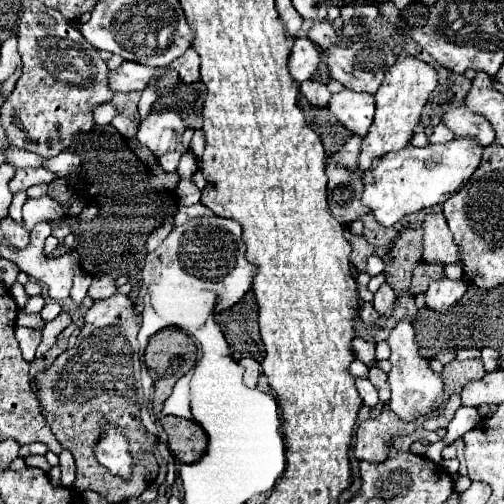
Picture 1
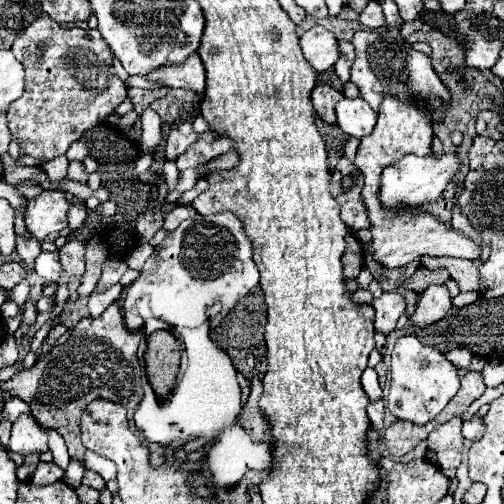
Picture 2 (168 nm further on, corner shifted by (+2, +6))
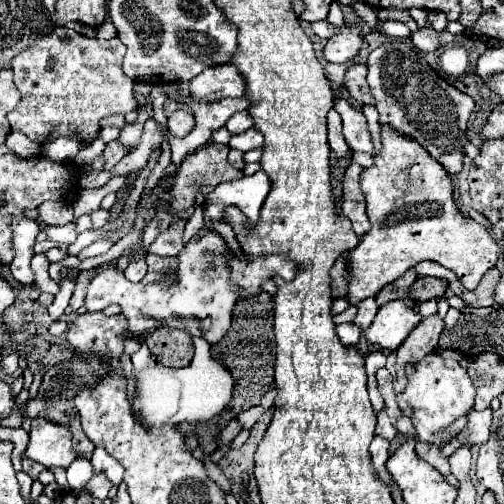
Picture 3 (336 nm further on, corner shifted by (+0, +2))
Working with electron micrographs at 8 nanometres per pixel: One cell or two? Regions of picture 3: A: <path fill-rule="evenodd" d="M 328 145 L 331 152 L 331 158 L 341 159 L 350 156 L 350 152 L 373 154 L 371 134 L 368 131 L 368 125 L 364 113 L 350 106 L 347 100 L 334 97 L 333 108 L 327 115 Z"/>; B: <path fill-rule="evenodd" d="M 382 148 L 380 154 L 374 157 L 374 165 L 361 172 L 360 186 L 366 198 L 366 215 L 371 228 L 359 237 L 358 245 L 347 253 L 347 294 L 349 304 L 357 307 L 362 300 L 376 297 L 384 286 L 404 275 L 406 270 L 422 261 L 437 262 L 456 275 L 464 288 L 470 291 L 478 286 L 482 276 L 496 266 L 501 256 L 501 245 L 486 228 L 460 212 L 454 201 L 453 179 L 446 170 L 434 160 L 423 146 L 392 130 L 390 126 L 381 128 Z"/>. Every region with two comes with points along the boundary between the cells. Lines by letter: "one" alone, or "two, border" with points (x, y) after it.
A: two, border (333, 107), (339, 115), (342, 124), (342, 135), (350, 151)
B: one

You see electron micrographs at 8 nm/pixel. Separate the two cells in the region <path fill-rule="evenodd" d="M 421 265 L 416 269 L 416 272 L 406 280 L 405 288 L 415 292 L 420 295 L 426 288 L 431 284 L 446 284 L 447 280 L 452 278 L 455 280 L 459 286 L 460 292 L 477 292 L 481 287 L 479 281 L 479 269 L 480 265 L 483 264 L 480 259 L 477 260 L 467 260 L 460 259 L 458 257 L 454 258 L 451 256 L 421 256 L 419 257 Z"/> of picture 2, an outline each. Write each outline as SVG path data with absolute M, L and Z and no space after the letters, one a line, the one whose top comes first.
M425 255L419 257L419 260L421 265L428 270L445 268L450 273L450 277L458 283L460 292L477 292L481 287L479 269L483 262L480 259L467 260L451 256Z
M420 265L416 272L406 280L405 288L420 295L431 284L446 284L450 273L445 268L428 270Z

